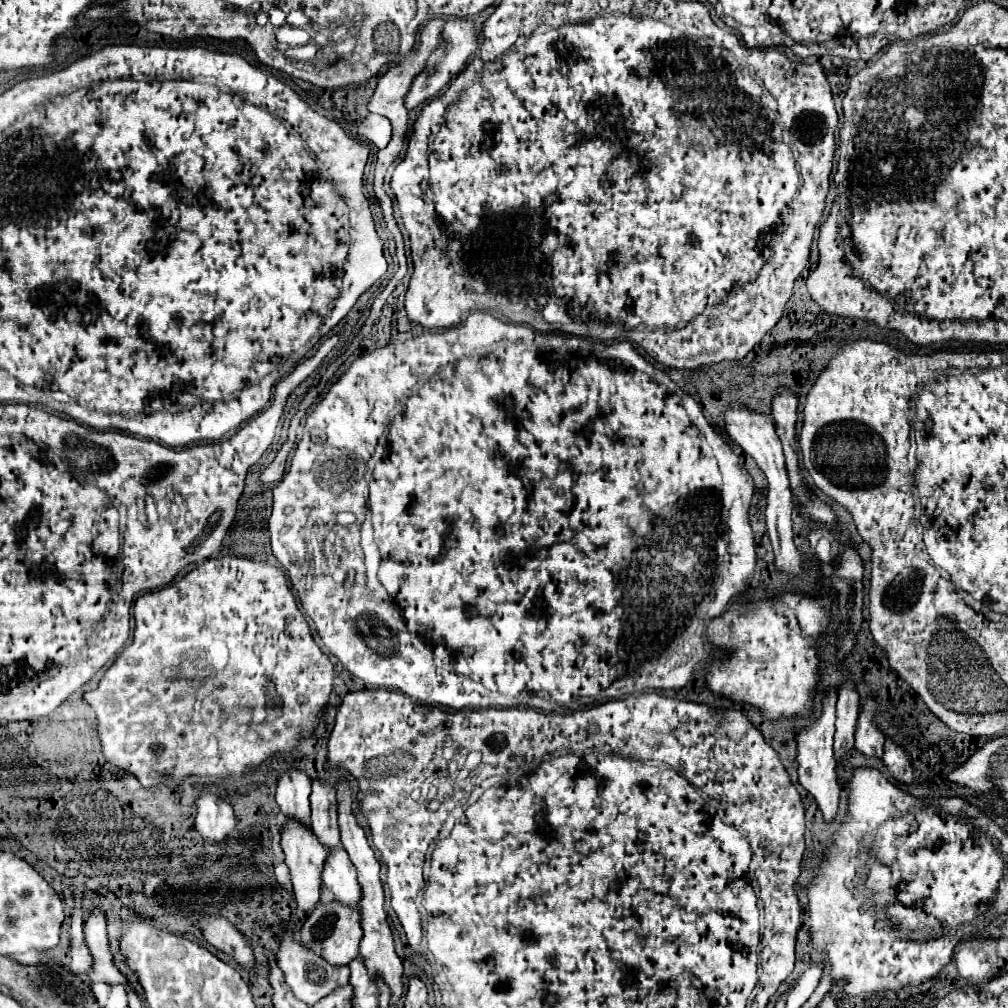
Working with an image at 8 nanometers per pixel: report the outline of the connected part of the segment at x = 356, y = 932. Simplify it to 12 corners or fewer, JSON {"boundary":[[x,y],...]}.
{"boundary":[[318,905],[300,941],[332,965],[348,965],[362,939],[360,915]]}

